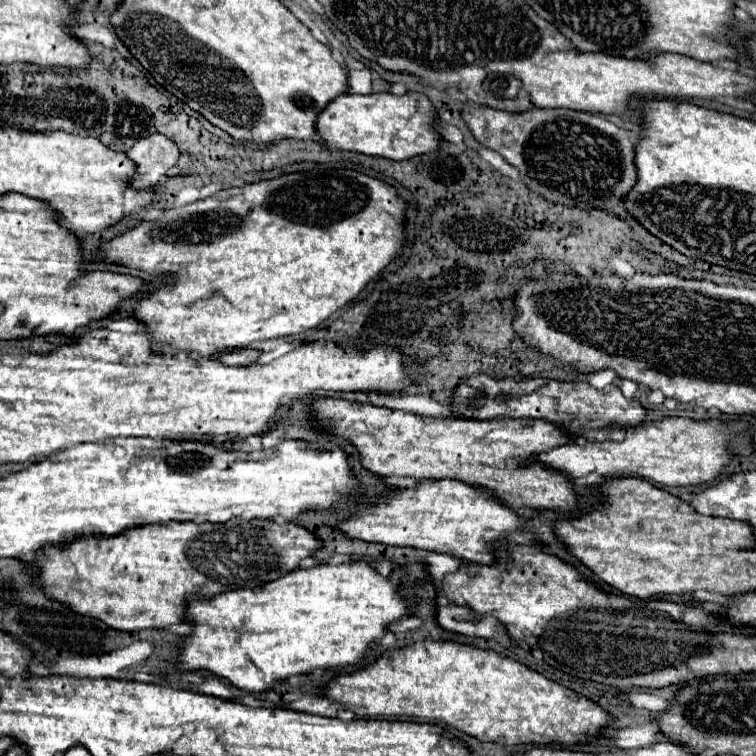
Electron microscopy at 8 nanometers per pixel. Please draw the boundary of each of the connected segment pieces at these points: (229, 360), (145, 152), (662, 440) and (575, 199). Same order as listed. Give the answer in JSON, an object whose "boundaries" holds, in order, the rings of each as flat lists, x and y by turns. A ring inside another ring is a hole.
{"boundaries":[[[227,351,219,357,219,361,223,365,231,365,231,367,247,367,251,365,255,359,259,357,259,351]],[[149,135,139,139,129,151,127,157,137,165,135,175,129,179,129,185,135,189,147,189,159,183,159,177,175,167,179,159,177,145,165,135]],[[661,417,653,421,643,421,635,427,625,429,625,439,621,443,615,441,591,441,591,443,565,443,543,451,537,455,537,461,543,465,567,475,567,477,583,477,589,473,599,473,603,477,613,477,617,473,631,473,645,479,651,479,661,485,677,487,677,485,701,485,713,483,721,475,721,469,729,461,727,439,733,433,745,431,745,423,721,423,713,421,693,421,687,417]],[[465,105,463,119,475,139,503,155,525,177,525,185,549,201,593,209,607,199,623,199,637,181,633,147,637,133,573,109,531,109,523,113]]]}

